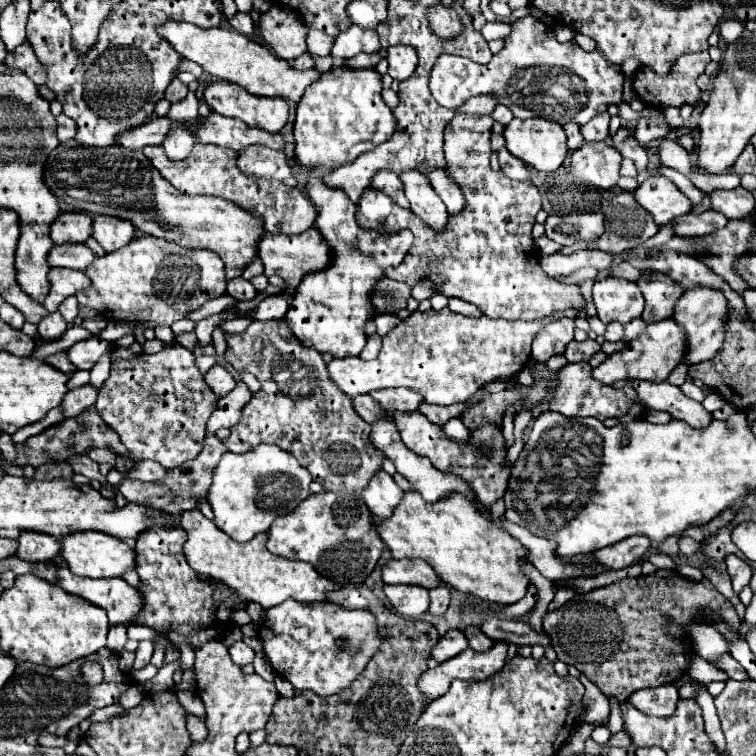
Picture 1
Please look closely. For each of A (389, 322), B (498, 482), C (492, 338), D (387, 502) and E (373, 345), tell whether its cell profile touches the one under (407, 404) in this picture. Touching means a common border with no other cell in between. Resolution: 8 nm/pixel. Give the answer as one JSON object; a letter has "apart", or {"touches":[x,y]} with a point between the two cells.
{"A":"apart","B":{"touches":[404,412]},"C":{"touches":[399,387]},"D":"apart","E":"apart"}

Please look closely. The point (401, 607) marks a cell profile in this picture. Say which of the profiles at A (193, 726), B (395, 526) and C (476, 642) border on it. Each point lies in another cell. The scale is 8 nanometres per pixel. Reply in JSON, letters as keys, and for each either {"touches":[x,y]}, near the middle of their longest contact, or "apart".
{"A":"apart","B":"apart","C":"apart"}

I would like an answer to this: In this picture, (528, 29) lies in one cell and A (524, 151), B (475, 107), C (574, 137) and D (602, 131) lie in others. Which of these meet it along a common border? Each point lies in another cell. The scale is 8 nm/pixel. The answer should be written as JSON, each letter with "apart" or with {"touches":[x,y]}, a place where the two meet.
{"A":{"touches":[539,117]},"B":{"touches":[480,96]},"C":{"touches":[572,121]},"D":{"touches":[592,117]}}

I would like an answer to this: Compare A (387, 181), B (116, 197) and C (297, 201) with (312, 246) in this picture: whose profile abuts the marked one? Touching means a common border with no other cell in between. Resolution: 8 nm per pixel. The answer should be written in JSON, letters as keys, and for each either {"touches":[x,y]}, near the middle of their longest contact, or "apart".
{"A":"apart","B":{"touches":[258,244]},"C":{"touches":[289,234]}}

